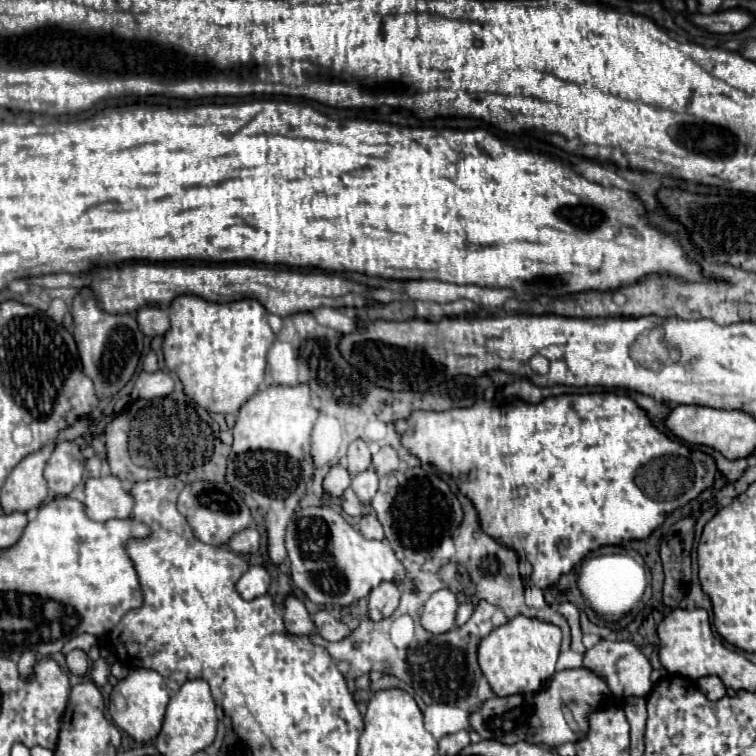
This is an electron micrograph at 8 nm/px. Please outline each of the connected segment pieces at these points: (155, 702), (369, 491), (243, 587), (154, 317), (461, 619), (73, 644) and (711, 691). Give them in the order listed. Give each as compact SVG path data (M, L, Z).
M132 669L112 689L110 701L108 701L108 713L110 713L112 721L120 729L124 729L134 741L148 743L150 739L154 739L160 733L168 701L170 701L170 691L160 673L148 671L148 669Z
M368 467L366 471L354 475L352 489L362 503L370 503L370 499L374 497L374 493L378 489L378 473L374 471L374 467Z
M252 565L236 583L236 591L242 599L256 599L268 591L270 575L262 565Z
M142 307L138 311L138 323L140 323L140 329L144 331L144 335L148 335L148 337L164 335L170 327L168 313L160 307Z
M464 601L464 603L460 603L460 607L458 607L458 613L456 613L456 625L464 625L464 623L470 619L472 611L474 611L474 603L470 603L470 601Z
M84 633L84 635L78 635L78 637L70 639L70 641L68 641L68 643L62 647L62 653L66 655L66 653L70 653L72 649L82 649L84 653L88 653L88 649L90 649L94 643L98 643L98 639L94 639L92 635Z
M700 677L696 681L696 685L700 687L700 691L704 691L704 695L712 701L718 701L726 695L726 687L718 677Z

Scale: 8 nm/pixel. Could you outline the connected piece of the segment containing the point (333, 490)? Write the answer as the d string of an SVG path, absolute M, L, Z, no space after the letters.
M332 465L324 477L324 491L330 497L340 497L344 489L350 485L350 473L342 465Z

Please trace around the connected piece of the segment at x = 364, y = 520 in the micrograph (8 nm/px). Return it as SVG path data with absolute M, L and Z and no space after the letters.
M362 515L358 521L358 531L366 539L384 539L384 529L380 527L380 521L376 515Z

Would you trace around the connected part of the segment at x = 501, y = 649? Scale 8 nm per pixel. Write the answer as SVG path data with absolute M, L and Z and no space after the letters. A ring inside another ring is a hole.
M524 615L510 619L502 627L496 627L492 635L484 637L478 647L478 663L494 695L508 697L514 693L538 691L540 685L554 675L556 659L560 654L560 641L562 633L556 625Z

